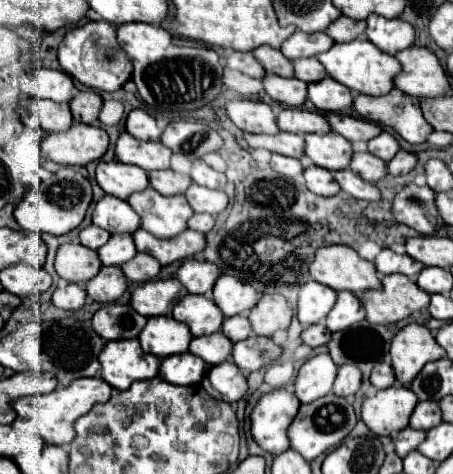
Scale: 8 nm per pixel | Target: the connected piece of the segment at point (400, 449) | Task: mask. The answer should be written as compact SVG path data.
M409 426L391 434L391 440L395 444L395 452L399 458L405 458L411 450L415 450L423 442L423 438L425 438L423 430L415 430Z

